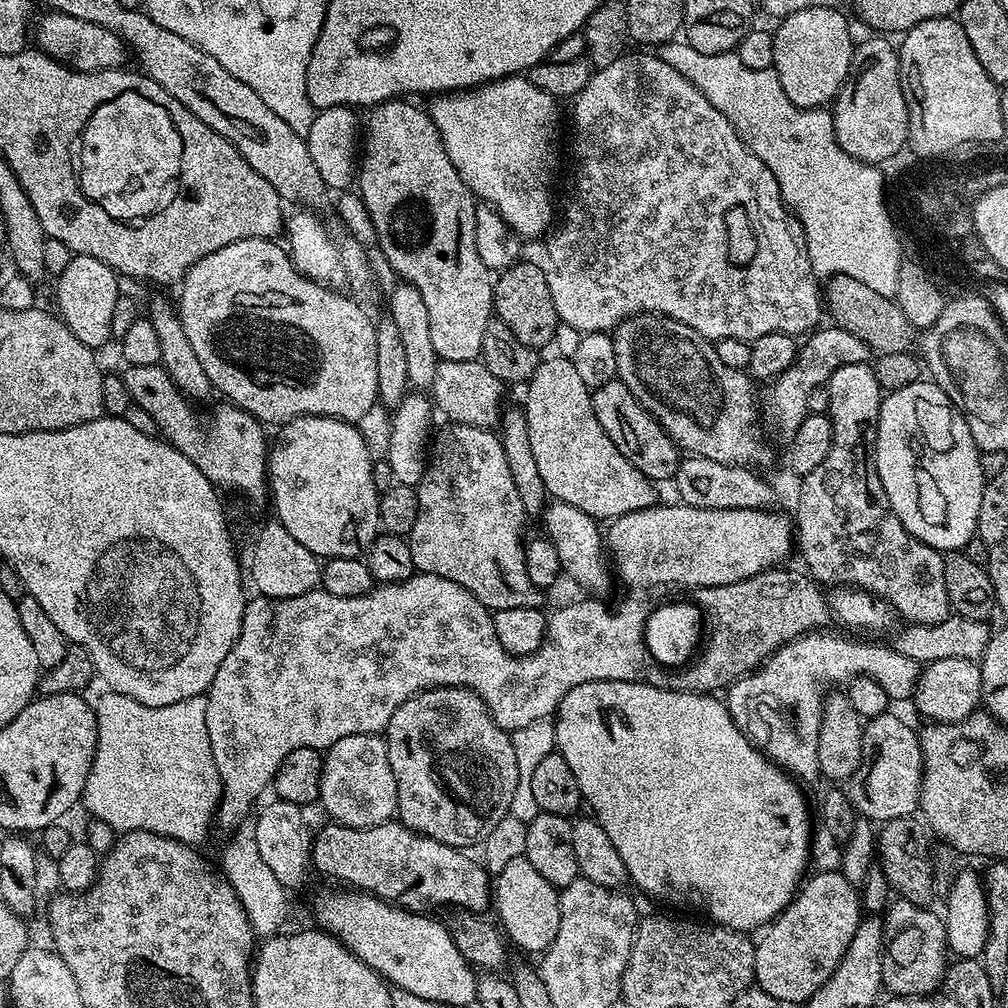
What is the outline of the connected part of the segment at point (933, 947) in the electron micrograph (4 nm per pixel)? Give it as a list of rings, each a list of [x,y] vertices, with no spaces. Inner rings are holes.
[[[893,899],[883,913],[884,950],[881,958],[883,987],[889,993],[898,996],[928,996],[935,993],[944,978],[944,970],[950,963],[948,939],[944,929],[944,921],[939,915],[932,913],[931,907],[923,908],[909,900]]]

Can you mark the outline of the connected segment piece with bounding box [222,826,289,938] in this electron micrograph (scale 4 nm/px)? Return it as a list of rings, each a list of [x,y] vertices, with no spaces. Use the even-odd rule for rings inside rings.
[[[248,826],[241,827],[235,836],[236,840],[230,841],[224,848],[223,875],[228,885],[234,890],[234,894],[238,894],[246,912],[246,918],[252,927],[253,937],[271,938],[283,929],[280,927],[288,920],[289,893],[282,882],[278,882],[269,866],[262,862],[253,829]]]

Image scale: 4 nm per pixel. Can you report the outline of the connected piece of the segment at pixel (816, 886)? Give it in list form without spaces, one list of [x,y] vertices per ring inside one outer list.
[[[832,869],[826,872],[820,872],[811,876],[801,885],[801,888],[797,891],[796,895],[793,897],[791,903],[784,908],[784,911],[780,913],[779,916],[770,924],[764,931],[764,935],[761,940],[758,940],[755,945],[755,960],[754,960],[754,968],[755,968],[755,985],[763,990],[764,993],[768,994],[775,1000],[779,1001],[781,1004],[788,1006],[788,1004],[800,1004],[803,1005],[807,1003],[815,993],[818,991],[822,985],[826,981],[828,981],[834,971],[836,970],[842,956],[844,956],[844,952],[848,949],[850,942],[852,941],[852,937],[856,932],[856,928],[859,926],[862,919],[862,907],[861,907],[861,895],[858,893],[857,887],[848,882],[845,876],[838,870]]]

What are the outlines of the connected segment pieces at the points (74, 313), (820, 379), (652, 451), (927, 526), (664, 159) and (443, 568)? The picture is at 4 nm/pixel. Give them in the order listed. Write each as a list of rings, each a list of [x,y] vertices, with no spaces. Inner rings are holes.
[[[73,255],[66,270],[57,275],[54,282],[56,304],[60,307],[58,315],[64,325],[72,331],[74,338],[78,338],[78,342],[90,349],[100,350],[107,340],[113,339],[110,318],[114,318],[114,306],[122,295],[118,273],[106,266],[106,262],[98,262],[98,258]]]
[[[835,326],[827,327],[813,331],[805,339],[809,340],[799,345],[796,361],[781,376],[771,381],[765,387],[768,389],[762,392],[758,408],[762,413],[763,427],[771,435],[773,432],[774,435],[781,436],[784,442],[791,441],[798,426],[802,426],[802,422],[810,415],[806,406],[806,398],[810,398],[810,390],[825,387],[834,370],[838,370],[838,366],[869,363],[870,349],[866,346],[866,342],[862,342],[862,338],[854,338],[854,334]]]
[[[618,378],[612,379],[593,391],[595,417],[602,423],[602,428],[614,442],[619,452],[632,462],[636,469],[646,474],[656,484],[671,481],[680,467],[682,459],[676,447],[661,426],[631,394],[629,388]]]
[[[918,379],[910,386],[902,386],[902,390],[887,393],[881,399],[880,413],[878,414],[878,434],[876,435],[876,469],[878,470],[878,478],[882,482],[882,490],[886,490],[886,498],[890,502],[894,514],[911,536],[926,542],[930,547],[944,554],[967,549],[968,543],[977,535],[976,523],[978,522],[978,514],[982,506],[982,494],[986,483],[982,462],[980,461],[981,450],[974,442],[974,434],[970,434],[970,426],[966,422],[964,413],[953,404],[954,401],[931,379]]]
[[[625,54],[618,62],[593,71],[590,82],[571,101],[572,107],[572,156],[576,159],[576,185],[572,197],[564,204],[564,217],[560,228],[553,227],[547,237],[548,245],[540,252],[538,263],[542,274],[546,274],[546,286],[550,286],[550,298],[554,298],[556,319],[561,325],[573,328],[576,334],[588,332],[611,333],[621,320],[637,314],[669,316],[694,330],[707,340],[738,338],[754,341],[762,334],[790,334],[799,337],[800,332],[808,334],[821,323],[822,288],[816,271],[804,246],[804,237],[797,225],[790,219],[789,209],[780,196],[774,174],[742,142],[742,138],[726,122],[726,118],[693,86],[674,66],[660,60],[659,55],[631,56]]]
[[[449,423],[447,427],[435,433],[427,471],[415,487],[420,509],[406,539],[417,573],[425,572],[458,582],[458,586],[474,594],[474,598],[492,612],[514,610],[514,606],[540,608],[545,593],[536,588],[534,582],[530,582],[530,574],[526,574],[525,541],[520,540],[526,517],[522,498],[518,498],[518,490],[514,487],[514,478],[510,478],[510,466],[506,466],[506,454],[502,454],[499,435],[487,428],[465,424]]]

